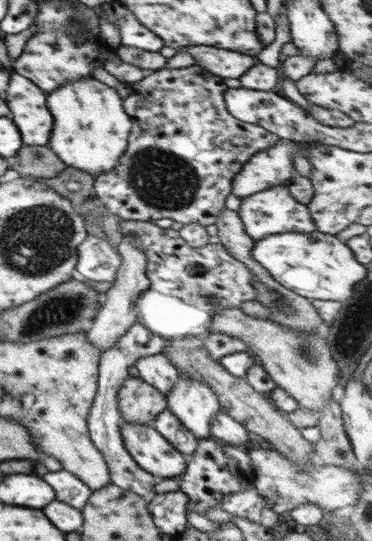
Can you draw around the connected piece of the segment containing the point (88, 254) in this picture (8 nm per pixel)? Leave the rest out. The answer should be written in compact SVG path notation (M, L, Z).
M92 234L78 245L76 270L86 278L86 282L112 283L122 262L114 251L108 236L99 238Z

